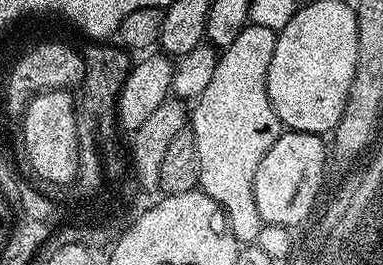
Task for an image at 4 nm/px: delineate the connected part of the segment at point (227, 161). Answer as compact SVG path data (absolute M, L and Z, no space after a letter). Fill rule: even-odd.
M257 23L248 26L234 37L234 43L219 52L219 59L213 77L206 89L195 100L190 111L190 134L196 142L196 169L199 190L205 191L214 202L224 210L233 235L241 244L248 245L256 240L262 226L258 217L258 207L254 205L254 173L270 145L282 134L280 118L268 100L268 66L274 53L277 32Z

